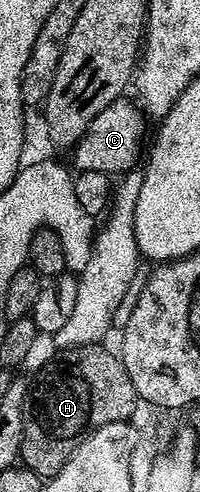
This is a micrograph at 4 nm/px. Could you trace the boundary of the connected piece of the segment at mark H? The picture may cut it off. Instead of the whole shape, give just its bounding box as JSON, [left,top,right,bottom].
[25,343,139,468]

